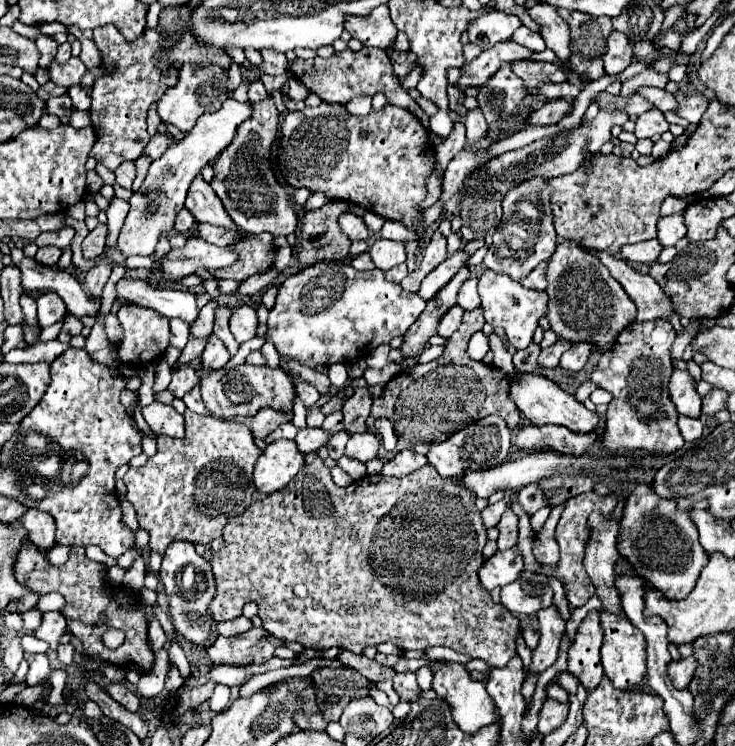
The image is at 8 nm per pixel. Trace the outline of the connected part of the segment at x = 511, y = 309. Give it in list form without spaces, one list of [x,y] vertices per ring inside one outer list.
[[[485,270],[479,278],[479,296],[481,296],[481,308],[485,314],[485,320],[493,328],[503,328],[509,342],[515,348],[527,348],[531,344],[533,332],[537,328],[539,318],[547,310],[547,294],[539,290],[529,290],[521,286],[519,282],[511,280],[507,274],[497,274],[493,270]]]

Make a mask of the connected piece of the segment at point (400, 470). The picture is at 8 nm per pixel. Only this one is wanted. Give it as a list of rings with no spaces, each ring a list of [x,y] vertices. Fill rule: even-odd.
[[[401,450],[399,454],[395,454],[393,460],[387,460],[383,464],[383,470],[381,474],[383,476],[405,476],[405,474],[411,474],[423,466],[427,466],[427,456],[425,454],[417,454],[417,452],[411,452],[411,450]]]

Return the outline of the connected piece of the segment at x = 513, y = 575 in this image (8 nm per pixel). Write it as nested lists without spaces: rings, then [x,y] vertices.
[[[517,546],[509,550],[497,550],[491,558],[483,562],[479,568],[479,582],[485,590],[493,590],[505,586],[519,578],[523,572],[523,556]]]

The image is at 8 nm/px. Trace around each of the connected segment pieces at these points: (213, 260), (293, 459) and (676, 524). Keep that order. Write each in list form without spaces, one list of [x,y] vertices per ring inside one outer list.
[[[189,238],[185,248],[171,250],[167,260],[163,262],[163,282],[173,282],[177,278],[193,274],[197,268],[225,268],[235,260],[237,254],[233,254],[229,248],[219,248],[209,242],[201,242],[199,238]]]
[[[293,440],[271,442],[255,466],[255,486],[261,492],[285,488],[291,478],[305,466],[305,454],[299,452]]]
[[[639,484],[627,496],[625,514],[617,538],[619,554],[631,564],[631,568],[653,584],[665,598],[687,598],[699,578],[701,568],[707,562],[707,554],[697,540],[697,528],[689,514],[679,512],[673,500],[657,498],[653,488]]]

